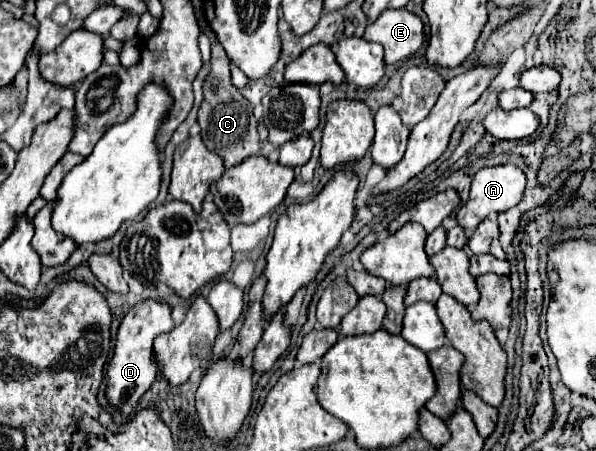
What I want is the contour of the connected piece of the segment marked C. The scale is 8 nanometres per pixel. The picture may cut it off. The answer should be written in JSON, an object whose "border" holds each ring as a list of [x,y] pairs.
{"border":[[[212,46],[212,74],[220,82],[220,92],[206,92],[204,102],[198,112],[198,124],[202,128],[202,140],[208,150],[216,152],[224,158],[224,166],[232,168],[246,160],[248,156],[258,154],[260,138],[258,138],[258,124],[250,124],[252,106],[250,102],[232,86],[228,58],[222,46]]]}

